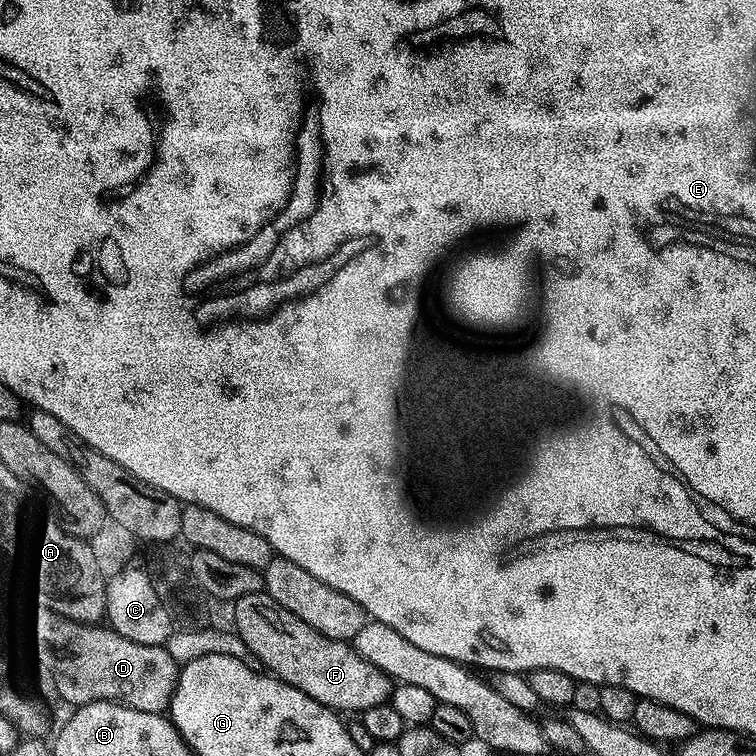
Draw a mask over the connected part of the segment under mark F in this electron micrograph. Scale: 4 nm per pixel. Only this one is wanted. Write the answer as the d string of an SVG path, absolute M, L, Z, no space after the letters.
M267 592L258 594L246 594L246 598L238 598L231 605L234 631L237 636L246 642L249 651L265 663L267 671L284 680L290 686L302 690L310 698L314 698L319 704L324 704L337 714L344 712L356 712L363 714L370 710L370 706L389 703L394 687L394 682L376 666L370 666L366 658L358 655L355 647L346 640L331 640L326 634L318 634L314 626L306 626L302 618L294 618L290 610L282 610L274 598L270 598Z

